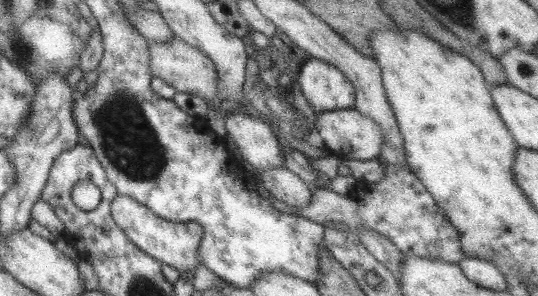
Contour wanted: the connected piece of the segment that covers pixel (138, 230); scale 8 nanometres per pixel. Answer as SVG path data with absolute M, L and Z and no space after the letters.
M117 195L109 207L115 224L129 237L129 240L146 255L177 269L178 273L189 271L193 274L196 265L200 264L198 246L201 242L203 229L196 222L177 222L165 220L152 213L148 207L137 201Z

